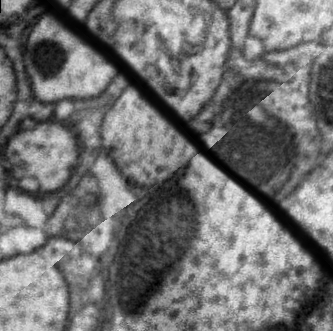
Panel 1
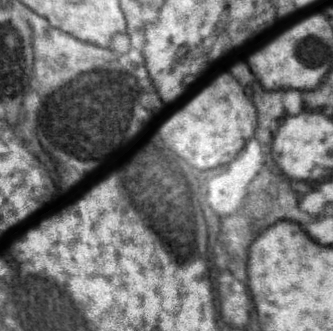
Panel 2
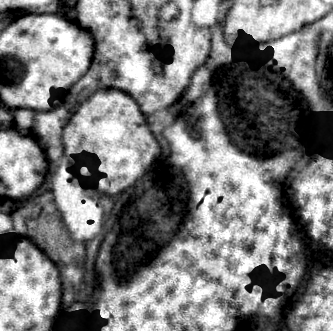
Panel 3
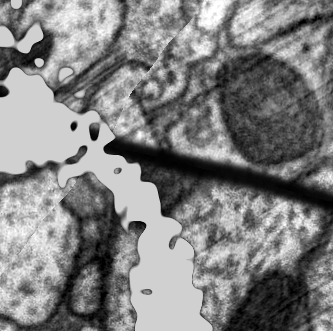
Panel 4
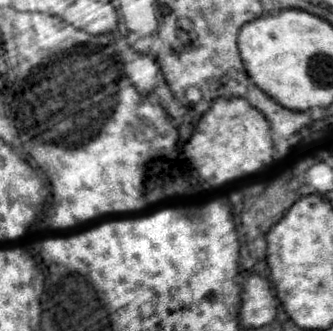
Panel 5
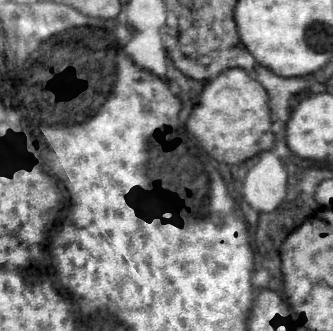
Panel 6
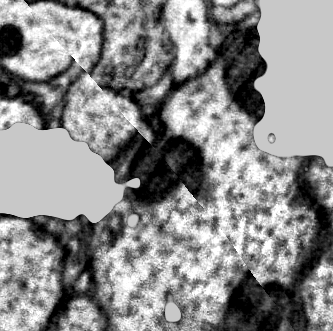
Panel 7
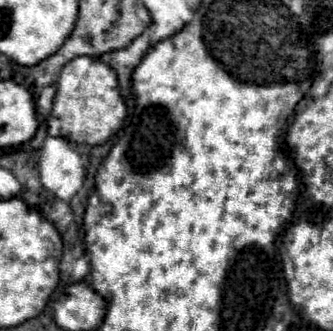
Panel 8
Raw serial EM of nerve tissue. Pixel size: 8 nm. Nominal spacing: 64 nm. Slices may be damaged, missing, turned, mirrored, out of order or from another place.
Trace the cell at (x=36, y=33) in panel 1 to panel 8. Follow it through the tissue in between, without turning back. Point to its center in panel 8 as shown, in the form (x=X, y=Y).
(x=27, y=14)

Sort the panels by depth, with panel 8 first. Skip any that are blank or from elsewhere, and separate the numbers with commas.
8, 7, 6, 5, 4, 3, 2, 1

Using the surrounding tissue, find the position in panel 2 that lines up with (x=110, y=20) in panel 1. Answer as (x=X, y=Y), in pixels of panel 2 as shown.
(x=254, y=18)

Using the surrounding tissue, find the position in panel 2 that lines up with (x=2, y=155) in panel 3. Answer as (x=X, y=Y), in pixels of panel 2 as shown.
(x=313, y=134)

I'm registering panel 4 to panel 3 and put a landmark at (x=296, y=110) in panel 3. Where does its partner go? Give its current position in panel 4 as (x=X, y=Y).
(x=300, y=120)

